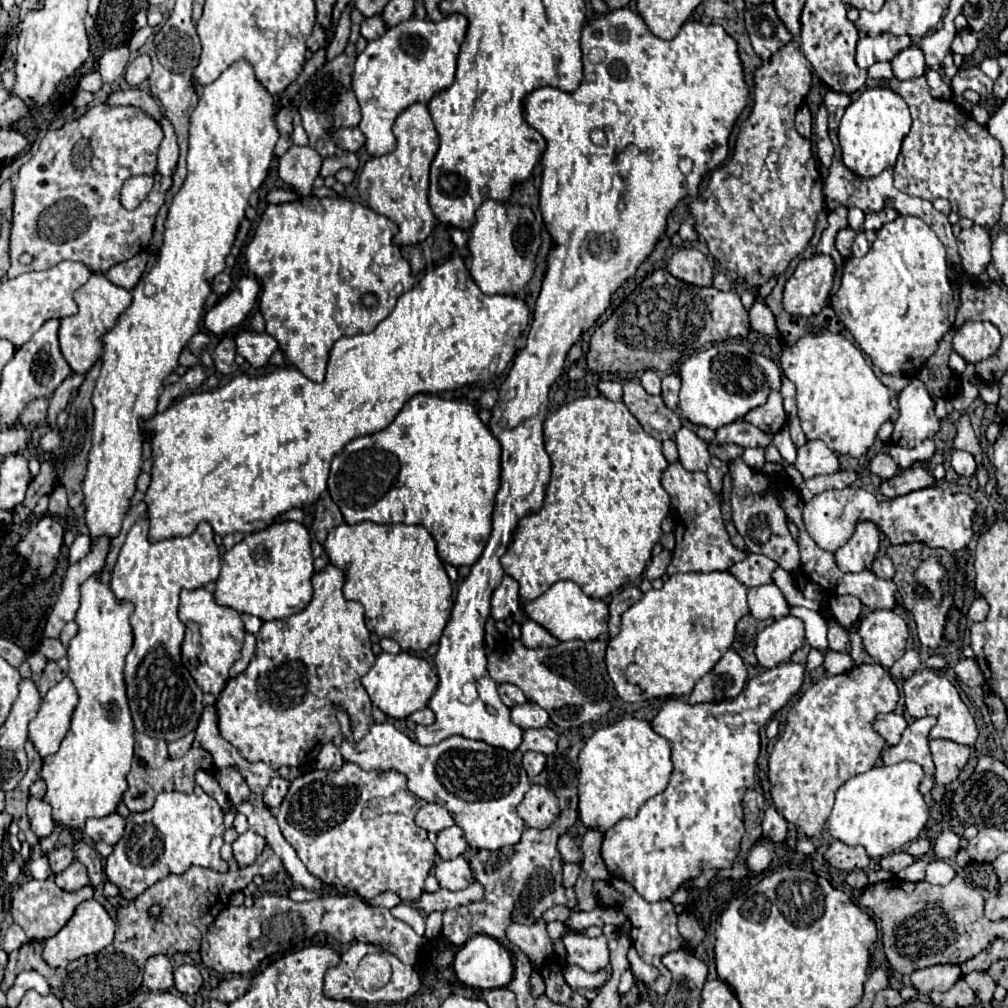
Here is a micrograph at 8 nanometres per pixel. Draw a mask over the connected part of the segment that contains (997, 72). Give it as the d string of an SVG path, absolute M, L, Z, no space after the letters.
M985 58L979 68L981 68L991 80L997 80L997 78L1001 76L1001 66L999 66L999 62L997 62L995 58Z

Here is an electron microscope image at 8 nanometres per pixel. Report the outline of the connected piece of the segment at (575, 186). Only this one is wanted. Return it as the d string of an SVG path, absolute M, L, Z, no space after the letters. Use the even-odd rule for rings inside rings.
M611 10L593 16L581 34L583 72L585 78L575 92L561 92L559 88L543 86L525 98L525 120L545 138L547 148L541 156L543 184L541 184L541 212L555 246L549 250L549 268L533 310L533 324L527 334L527 346L513 360L513 368L499 390L499 400L491 410L489 428L501 442L501 486L493 508L493 528L481 558L471 566L471 574L457 590L451 618L443 630L435 666L439 686L429 700L435 712L431 726L417 724L415 738L421 746L437 744L449 736L463 736L483 740L495 748L517 750L521 744L521 728L509 718L509 708L497 694L497 684L487 674L487 660L483 648L485 620L491 614L491 594L501 584L503 566L501 556L511 544L517 522L541 508L545 486L551 476L551 460L543 442L543 420L547 414L549 388L563 370L569 348L589 330L595 320L607 310L611 294L635 274L639 264L651 254L655 242L665 232L667 214L681 198L695 196L697 186L707 170L715 170L729 154L731 128L747 106L749 88L743 80L743 68L737 54L737 42L719 24L701 24L689 20L681 26L673 40L661 40L649 32L643 18L629 10ZM603 128L607 136L605 146L595 146L589 138L591 130ZM689 156L695 166L691 174L681 174L677 162ZM465 682L477 686L479 698L471 704L461 704L459 694Z

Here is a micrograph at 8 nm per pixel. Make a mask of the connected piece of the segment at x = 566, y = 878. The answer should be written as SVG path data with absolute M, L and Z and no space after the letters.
M567 862L563 864L563 886L573 886L581 872L581 862Z

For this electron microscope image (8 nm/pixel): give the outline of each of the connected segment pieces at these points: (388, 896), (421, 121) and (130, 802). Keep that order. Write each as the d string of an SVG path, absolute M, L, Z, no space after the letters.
M383 892L383 894L379 894L379 896L375 896L375 898L369 900L371 906L381 906L381 908L393 908L399 902L401 902L399 896L395 896L393 892Z
M423 102L411 104L397 116L393 134L397 138L397 148L389 154L369 158L369 162L363 166L363 172L359 174L359 196L367 202L369 208L387 216L399 226L399 232L393 238L397 246L417 244L423 242L435 226L435 216L427 202L427 190L429 166L435 158L435 152L439 150L439 138L431 114Z
M135 734L134 758L131 764L131 772L127 774L127 782L129 788L123 794L123 802L127 804L127 808L131 812L143 812L149 810L157 798L157 794L161 790L179 790L179 792L191 792L195 782L193 782L193 774L197 768L205 768L211 770L213 768L213 760L211 754L205 752L203 748L191 748L185 758L179 760L171 760L169 752L167 752L167 742L165 740L155 740L151 736L143 736L143 734Z

